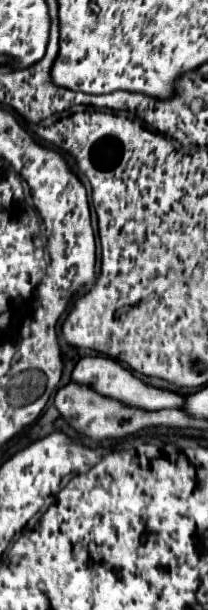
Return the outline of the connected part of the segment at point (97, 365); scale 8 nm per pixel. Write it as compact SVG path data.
M84 356L74 372L72 372L72 380L80 382L80 384L90 384L96 392L116 398L128 406L136 406L136 408L144 408L144 410L162 410L162 408L178 408L184 406L184 394L176 394L170 390L162 390L162 388L154 388L144 384L140 378L136 378L130 370L126 370L124 366L120 366L120 362L106 358L106 356Z

